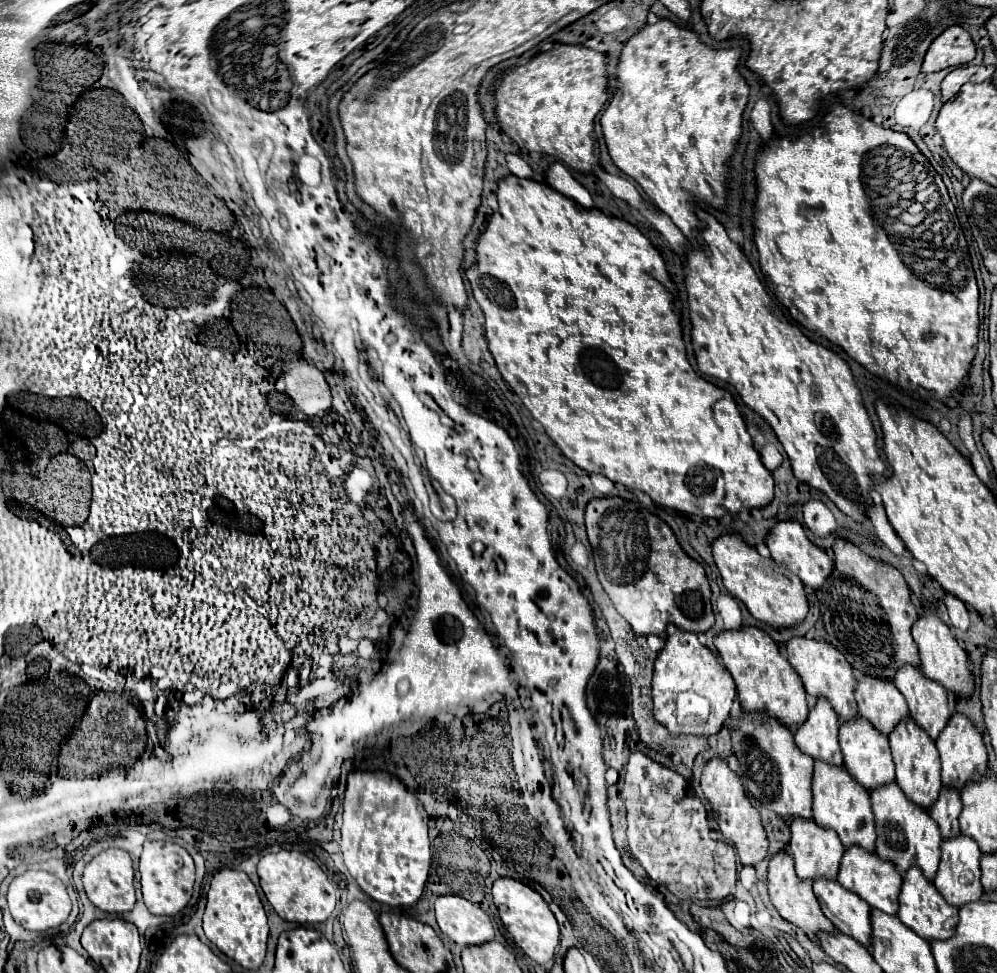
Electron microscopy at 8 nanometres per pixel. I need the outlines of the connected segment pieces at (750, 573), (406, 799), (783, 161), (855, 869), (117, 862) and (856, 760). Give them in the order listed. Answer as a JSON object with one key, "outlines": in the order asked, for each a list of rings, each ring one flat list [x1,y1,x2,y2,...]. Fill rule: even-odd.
{"outlines":[[[737,534,719,536,713,542,713,558,721,572,723,586,747,606,755,620,769,624,771,628,789,628,805,620,807,598,801,580,783,566,777,566,771,558,759,556,759,552,747,546]],[[385,772,349,774,341,836,345,866,365,894,389,906,411,906,421,898,431,868,431,842,417,810,417,798,397,776]],[[835,104,823,118,823,126,811,134,795,142,775,138,773,144,763,146,755,170,759,194,753,224,755,244,761,256,759,262,771,284,769,288,799,326,843,348,873,376,907,392,913,386,921,386,935,392,939,400,945,400,959,390,977,352,979,290,975,278,969,278,965,290,955,290,953,294,941,294,941,290,919,280,901,262,890,238,885,238,885,230,873,222,865,194,865,186,881,186,881,182,875,184,879,180,875,176,891,176,895,188,905,182,907,172,923,164,925,156,907,134,885,130,873,120],[927,332,933,334,929,342,923,340]],[[859,846,847,848,837,880,841,886,845,886,845,890,855,892,859,898,863,898,871,908,877,908,877,910,891,914,891,916,897,914,903,878,897,874,897,870,889,862,877,858,877,854,869,854,867,850,861,850]],[[103,850,97,854,83,872,83,888,87,892,87,898,103,912,115,912,123,914,133,910,135,904,135,888,133,888,133,866,131,856,125,850]],[[859,716,857,722,849,722,849,726,841,724,839,726,839,744,841,744,843,758,845,758,845,770,865,790,871,792,871,790,885,786,885,784,891,784,895,780,895,766,891,760,889,742,883,734,877,734,877,730,873,730,869,726,869,722,865,722,865,718]]]}

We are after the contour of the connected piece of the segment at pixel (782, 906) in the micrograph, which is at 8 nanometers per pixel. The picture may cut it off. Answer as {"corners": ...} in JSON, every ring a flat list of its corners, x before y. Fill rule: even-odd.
{"corners":[[785,850,777,852,771,862,769,862,769,880,767,880,767,886,769,886,769,898,771,898,771,904,777,908,777,912,781,914,781,918,785,918,787,922,795,924,797,928,801,928,811,940,817,940,817,934,819,932,827,932,827,934,833,934,835,932,835,926,821,914,821,908,819,908,819,902,813,894,813,888,809,882,801,882,793,870,793,860,789,858,789,854]]}

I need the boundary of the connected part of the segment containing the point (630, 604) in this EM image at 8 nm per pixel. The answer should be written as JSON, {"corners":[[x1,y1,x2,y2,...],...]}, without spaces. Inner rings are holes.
{"corners":[[595,498,587,504,585,526,599,582,635,634,667,638,667,624,695,634,715,624,705,570,681,550,663,520,623,498]]}

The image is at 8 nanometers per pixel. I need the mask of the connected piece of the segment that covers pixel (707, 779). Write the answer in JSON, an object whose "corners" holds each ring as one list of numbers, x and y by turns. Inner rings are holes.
{"corners":[[715,758,715,760,707,762,707,766,703,768,703,774,701,774,701,788,703,788,707,802,711,804,713,812,717,814,717,822,719,822,723,836,735,846,741,864,743,866,759,864,769,852,769,842,767,842,767,836,765,836,765,830,761,824,761,816,759,816,757,808,753,808,753,804,749,802,741,780,727,766,725,760]]}

